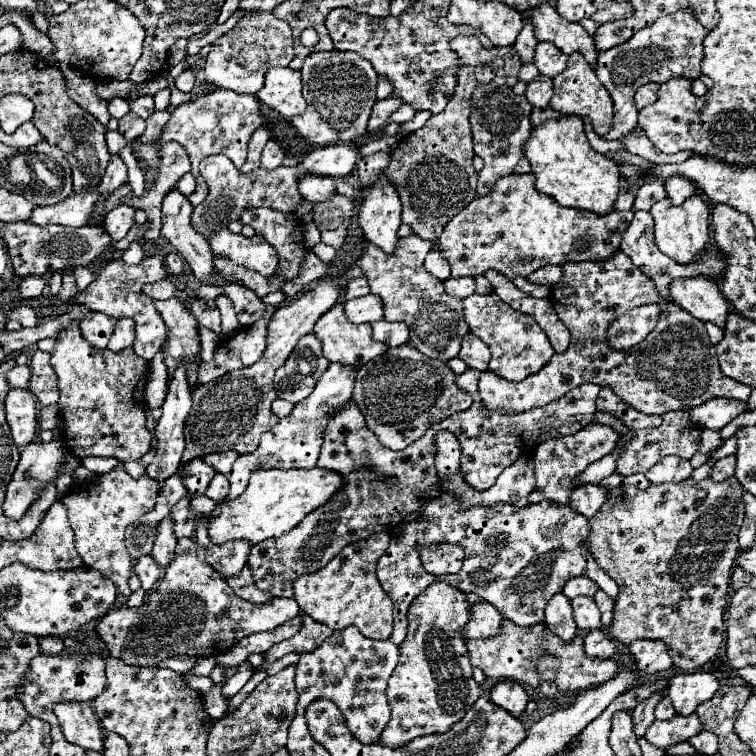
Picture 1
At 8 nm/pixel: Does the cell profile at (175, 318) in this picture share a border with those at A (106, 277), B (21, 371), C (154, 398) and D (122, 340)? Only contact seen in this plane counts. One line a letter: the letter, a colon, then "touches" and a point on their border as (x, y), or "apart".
A: touches (162, 320)
B: apart
C: touches (164, 362)
D: apart

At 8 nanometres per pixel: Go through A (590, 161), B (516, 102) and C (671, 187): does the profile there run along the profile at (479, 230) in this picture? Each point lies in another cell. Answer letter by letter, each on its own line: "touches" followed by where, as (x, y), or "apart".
A: touches (562, 204)
B: touches (494, 184)
C: apart

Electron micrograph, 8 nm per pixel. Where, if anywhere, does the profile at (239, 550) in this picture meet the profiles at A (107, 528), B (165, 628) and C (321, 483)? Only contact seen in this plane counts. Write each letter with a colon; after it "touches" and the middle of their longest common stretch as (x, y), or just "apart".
A: apart
B: touches (204, 561)
C: touches (223, 542)

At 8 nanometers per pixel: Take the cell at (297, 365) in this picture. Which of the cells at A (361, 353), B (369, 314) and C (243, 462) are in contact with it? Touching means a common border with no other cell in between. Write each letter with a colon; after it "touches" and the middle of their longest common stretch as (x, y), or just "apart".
A: touches (321, 346)
B: apart
C: touches (315, 386)

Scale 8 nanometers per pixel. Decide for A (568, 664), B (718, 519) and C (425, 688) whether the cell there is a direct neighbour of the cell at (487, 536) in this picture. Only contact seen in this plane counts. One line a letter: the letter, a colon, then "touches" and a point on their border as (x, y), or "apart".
A: touches (519, 624)
B: touches (598, 563)
C: touches (419, 595)

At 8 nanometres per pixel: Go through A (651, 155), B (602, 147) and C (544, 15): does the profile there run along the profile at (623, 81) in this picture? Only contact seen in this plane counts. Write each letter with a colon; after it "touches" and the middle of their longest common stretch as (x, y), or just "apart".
A: touches (627, 132)
B: touches (611, 139)
C: touches (595, 60)

